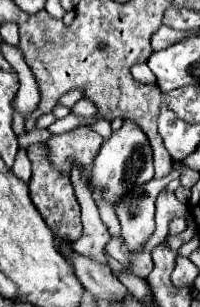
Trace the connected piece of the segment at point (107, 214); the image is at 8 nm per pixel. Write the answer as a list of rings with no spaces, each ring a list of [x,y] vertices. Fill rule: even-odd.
[[[93,191],[92,197],[95,203],[98,205],[100,218],[102,219],[102,222],[108,227],[110,234],[117,237],[123,244],[123,239],[120,233],[121,227],[116,217],[114,208],[110,207],[110,205],[108,205],[106,201],[104,201],[102,191]]]

